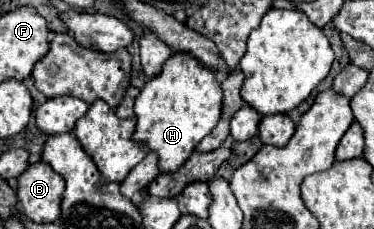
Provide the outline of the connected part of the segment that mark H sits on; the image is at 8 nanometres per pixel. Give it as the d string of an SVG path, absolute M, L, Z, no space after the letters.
M146 31L138 39L138 43L140 43L140 59L144 73L152 79L146 81L144 89L136 97L134 113L138 125L134 139L146 143L150 151L158 153L160 169L172 173L190 157L196 145L218 125L222 113L222 97L224 97L222 85L216 79L214 71L206 69L190 53L184 51L172 53L172 49L156 33Z

